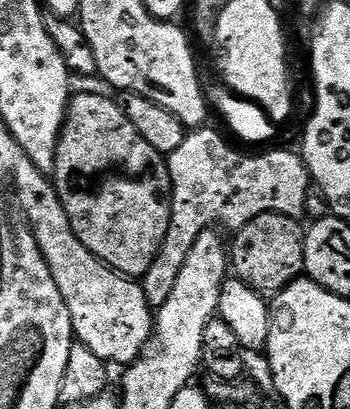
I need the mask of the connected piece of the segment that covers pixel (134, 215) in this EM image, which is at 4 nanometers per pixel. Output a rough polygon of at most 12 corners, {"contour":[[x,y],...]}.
{"contour":[[122,107],[63,128],[53,183],[81,246],[142,278],[171,225],[166,159]]}

